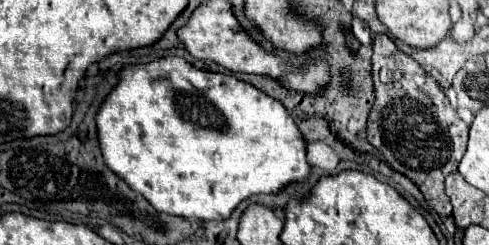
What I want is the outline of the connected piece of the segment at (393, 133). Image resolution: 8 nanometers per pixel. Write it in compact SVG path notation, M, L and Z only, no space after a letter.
M377 34L373 38L373 56L371 56L371 66L373 66L373 88L375 88L375 102L369 112L367 120L367 140L373 144L387 160L387 164L405 174L421 194L425 196L427 204L441 216L447 218L451 216L451 202L445 194L445 176L455 172L459 166L459 160L465 154L467 146L467 124L459 118L457 110L449 104L445 92L439 88L437 80L425 72L411 56L403 54L395 42L387 34Z

